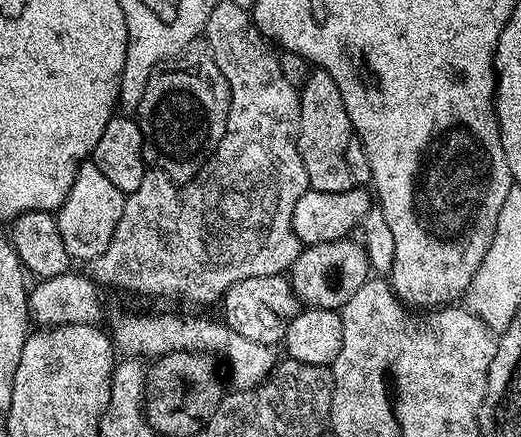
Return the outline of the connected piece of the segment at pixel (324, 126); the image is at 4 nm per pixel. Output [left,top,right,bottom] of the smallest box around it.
[299,68,353,192]

